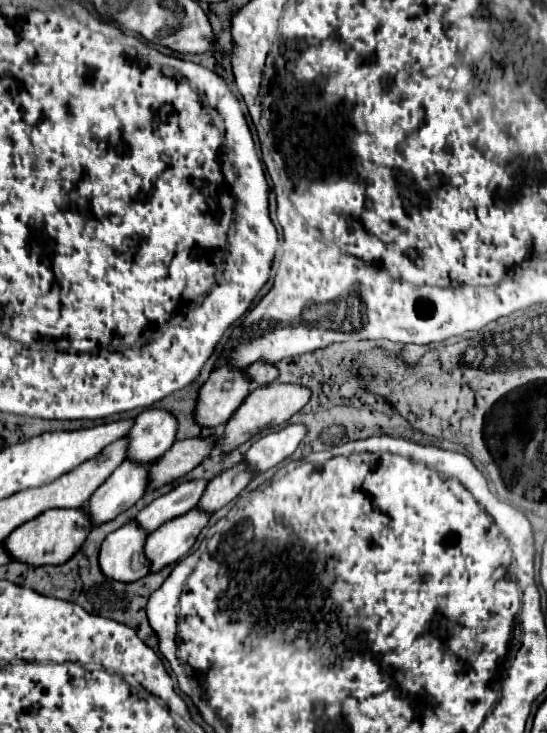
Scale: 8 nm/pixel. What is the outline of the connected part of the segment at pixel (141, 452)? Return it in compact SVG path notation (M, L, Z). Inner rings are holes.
M146 408L136 416L136 424L130 430L130 448L128 448L128 458L136 462L152 462L162 458L170 446L176 442L176 432L178 432L178 418L162 408Z

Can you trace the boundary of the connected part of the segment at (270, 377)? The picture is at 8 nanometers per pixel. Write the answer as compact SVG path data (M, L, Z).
M258 360L258 362L254 362L254 364L250 364L250 366L246 368L246 374L252 378L252 382L254 382L256 386L262 386L262 384L274 382L280 372L278 372L278 368L276 368L274 364Z

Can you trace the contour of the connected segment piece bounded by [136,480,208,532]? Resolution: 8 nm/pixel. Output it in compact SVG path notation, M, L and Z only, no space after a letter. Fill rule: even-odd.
M186 480L178 484L174 490L156 498L152 504L140 510L140 514L136 516L136 522L146 532L156 530L156 526L162 526L164 522L192 510L196 502L200 502L206 486L208 486L208 480Z

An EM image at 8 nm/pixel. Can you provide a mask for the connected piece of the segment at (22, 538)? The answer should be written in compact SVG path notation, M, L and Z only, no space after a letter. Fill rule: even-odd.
M68 508L68 510L46 510L44 514L32 518L30 522L18 526L6 540L4 546L12 554L14 560L32 564L32 566L42 566L42 564L64 564L68 562L80 546L86 542L90 530L92 530L92 520L82 508Z

